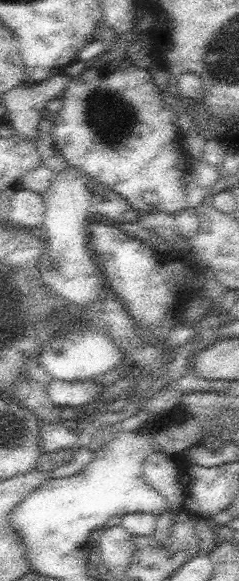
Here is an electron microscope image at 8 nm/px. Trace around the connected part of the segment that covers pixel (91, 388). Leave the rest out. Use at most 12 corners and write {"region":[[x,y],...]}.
{"region":[[53,380],[47,391],[59,407],[87,405],[99,396],[91,380]]}

